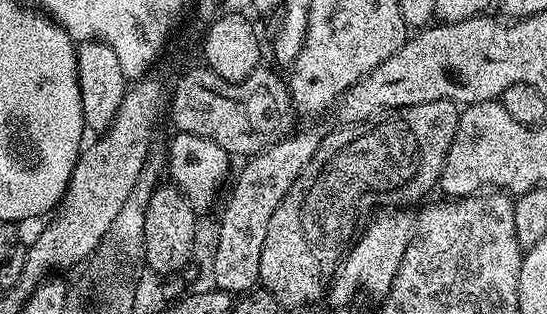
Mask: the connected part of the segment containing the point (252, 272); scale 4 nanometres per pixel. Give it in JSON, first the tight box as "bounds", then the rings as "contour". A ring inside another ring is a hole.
{"bounds":[213,126,323,296],"contour":[[[305,126],[301,131],[290,132],[271,144],[263,152],[252,155],[241,170],[229,199],[225,202],[225,211],[221,214],[221,227],[217,230],[217,247],[213,250],[213,278],[216,289],[227,290],[236,296],[246,290],[252,290],[259,282],[259,255],[263,253],[263,240],[267,237],[267,224],[279,200],[287,196],[287,188],[295,184],[299,172],[315,156],[323,137],[322,131],[313,126]]]}

